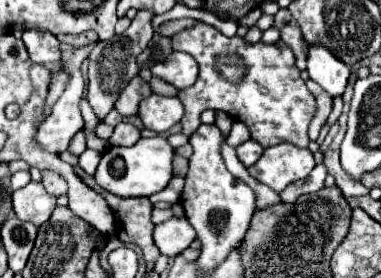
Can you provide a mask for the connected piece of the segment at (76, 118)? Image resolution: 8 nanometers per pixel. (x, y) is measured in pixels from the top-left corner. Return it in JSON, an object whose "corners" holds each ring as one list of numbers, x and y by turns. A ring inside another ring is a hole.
{"corners":[[96,43,81,47,75,53,65,53,65,59,69,61,71,81,59,101,53,105,51,115,43,121,39,127,35,139,41,143,43,149,51,153,63,153,69,147,71,137,83,129,83,117,79,111,79,101,83,97,83,77,81,77,81,63,91,53]]}

